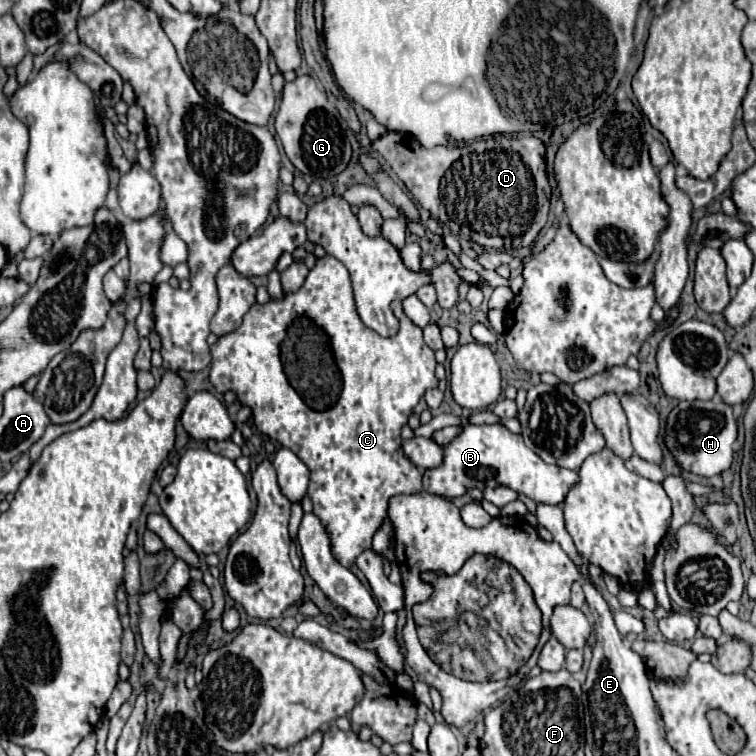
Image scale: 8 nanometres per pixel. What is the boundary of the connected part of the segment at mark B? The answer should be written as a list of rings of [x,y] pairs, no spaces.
[[[468,425],[458,437],[454,437],[446,447],[442,447],[444,459],[436,469],[424,471],[424,491],[456,499],[464,493],[476,489],[494,489],[498,485],[510,487],[516,493],[524,493],[536,503],[560,505],[568,489],[578,481],[578,473],[562,469],[558,465],[544,463],[532,449],[528,449],[520,435],[510,433],[504,425]]]

